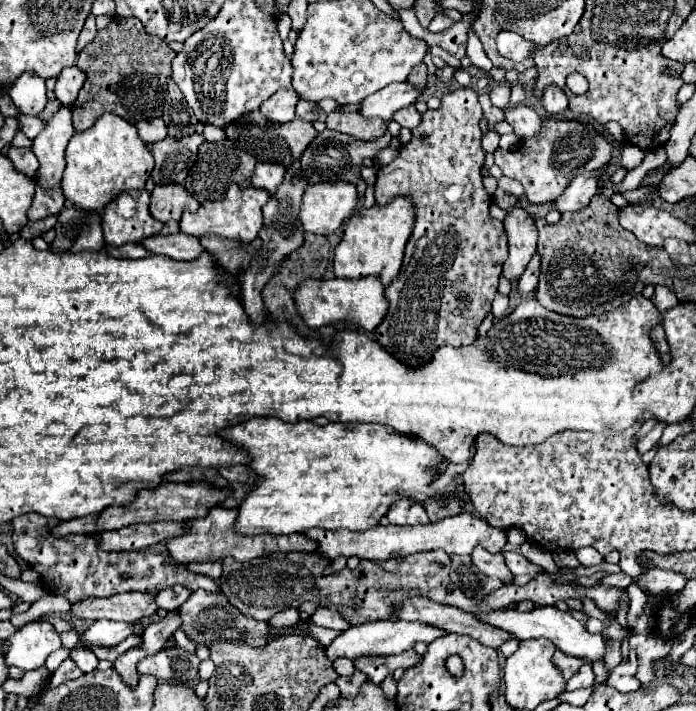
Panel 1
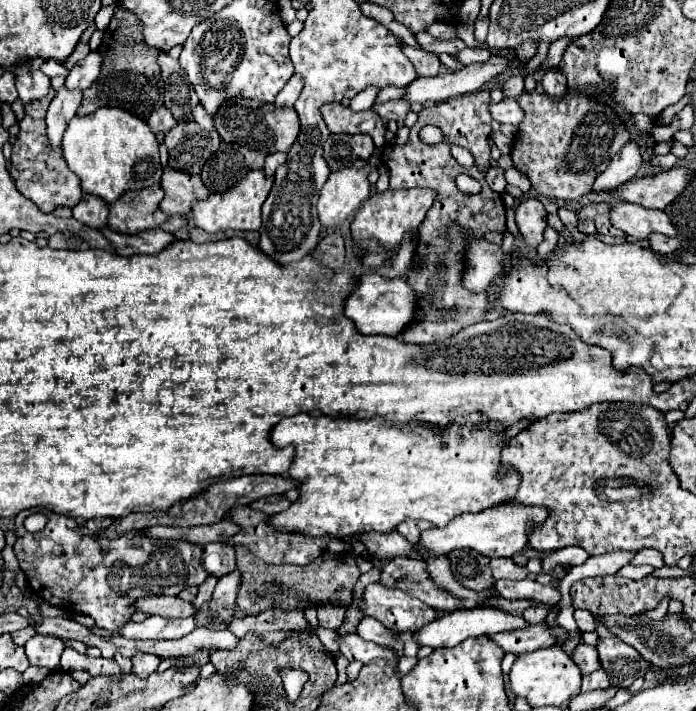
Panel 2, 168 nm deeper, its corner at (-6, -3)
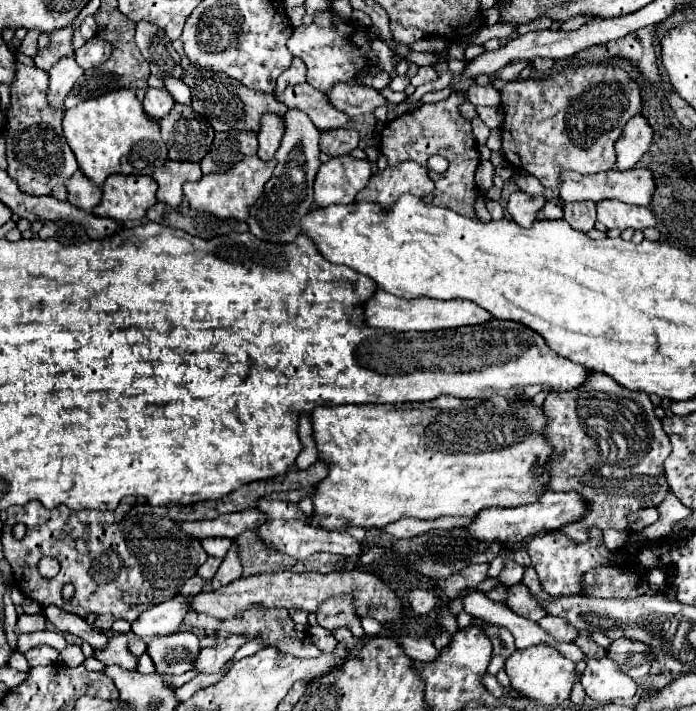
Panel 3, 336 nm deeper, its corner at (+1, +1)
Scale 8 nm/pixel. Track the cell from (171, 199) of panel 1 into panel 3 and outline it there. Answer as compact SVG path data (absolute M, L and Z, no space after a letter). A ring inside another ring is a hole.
M167 159L163 167L153 173L153 179L159 185L157 201L167 203L169 207L179 207L183 201L183 189L181 189L183 183L199 181L201 169L199 169L199 163Z

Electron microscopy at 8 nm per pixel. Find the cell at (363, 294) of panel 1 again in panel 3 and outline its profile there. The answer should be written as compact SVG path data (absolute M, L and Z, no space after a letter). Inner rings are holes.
M377 291L375 297L365 305L365 315L367 315L367 325L371 327L383 327L383 329L393 329L393 331L435 331L435 329L455 329L463 325L481 325L491 321L489 311L477 307L475 303L453 299L453 301L437 301L429 297L419 297L419 299L399 299L387 291Z

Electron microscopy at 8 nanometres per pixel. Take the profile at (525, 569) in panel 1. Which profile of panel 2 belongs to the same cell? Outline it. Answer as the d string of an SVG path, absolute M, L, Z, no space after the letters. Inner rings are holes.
M508 557L490 559L490 569L496 579L506 579L506 577L508 579L524 579L524 577L528 577L526 565L518 565L518 563L514 563L514 559L508 559Z

